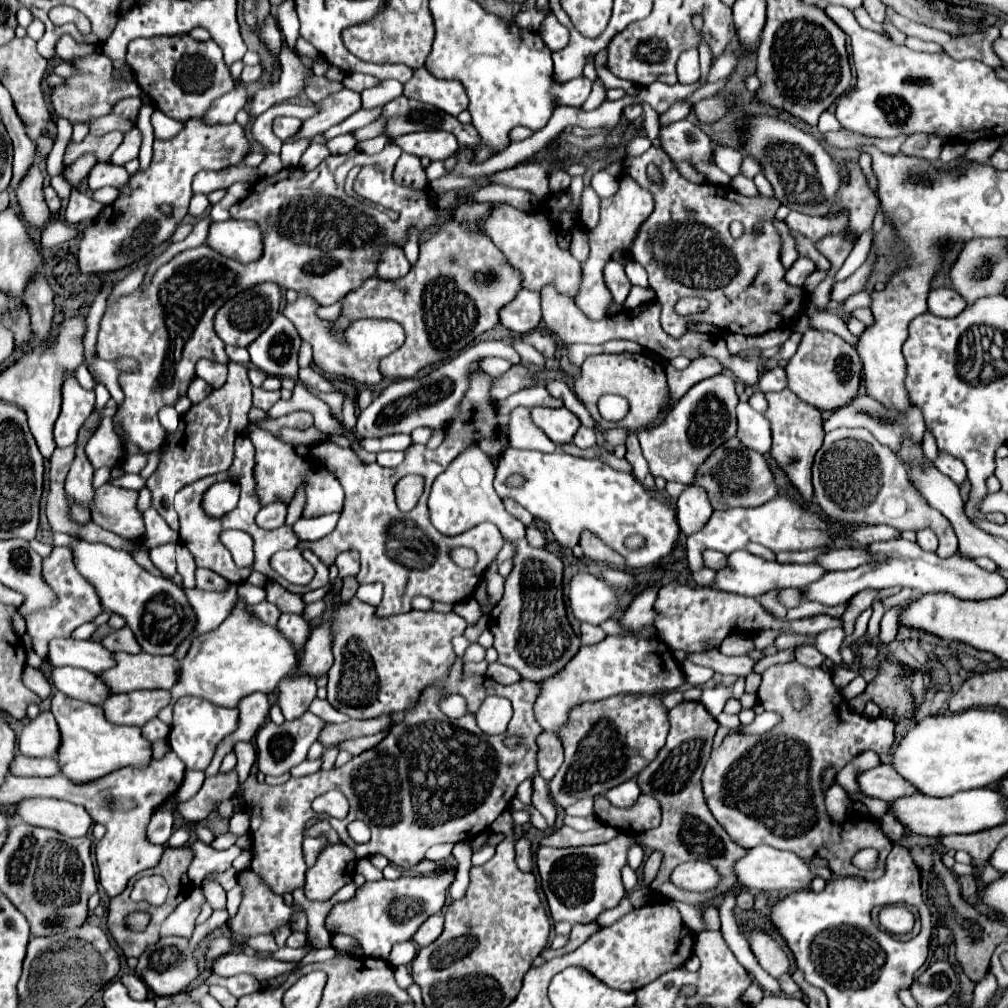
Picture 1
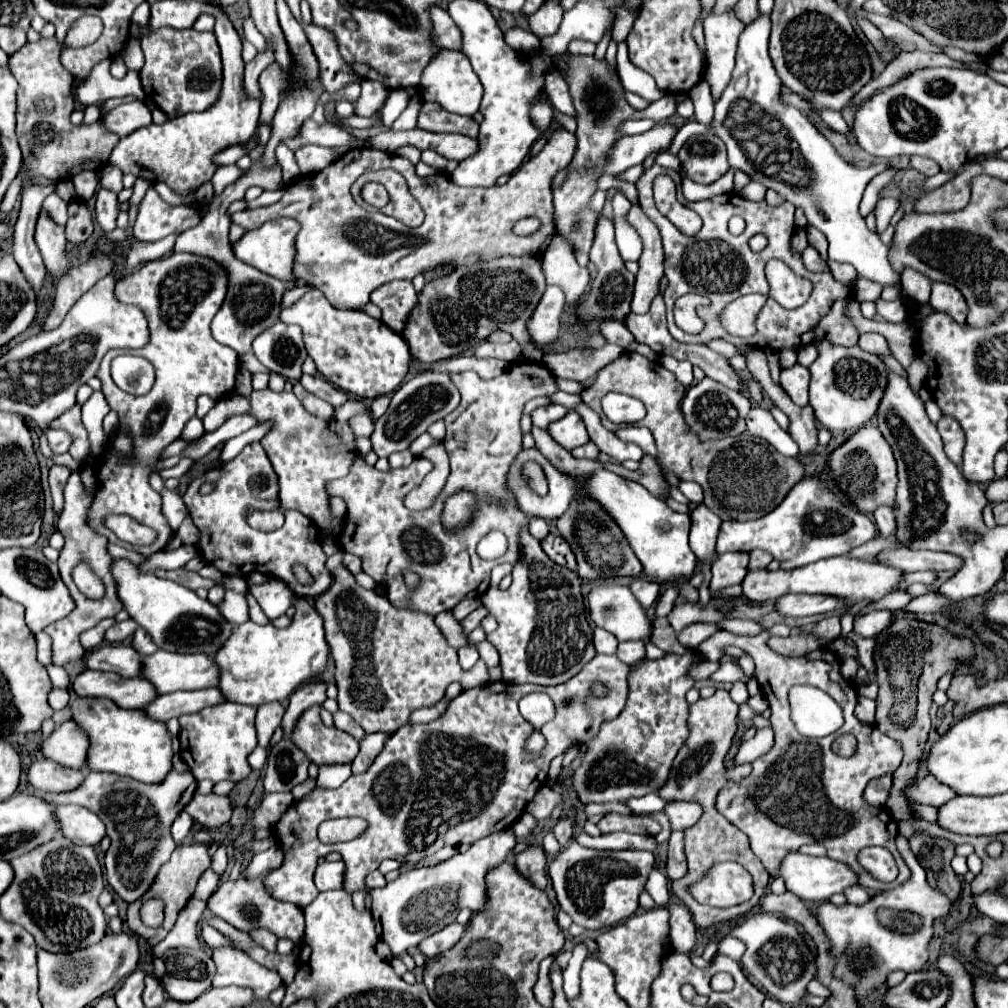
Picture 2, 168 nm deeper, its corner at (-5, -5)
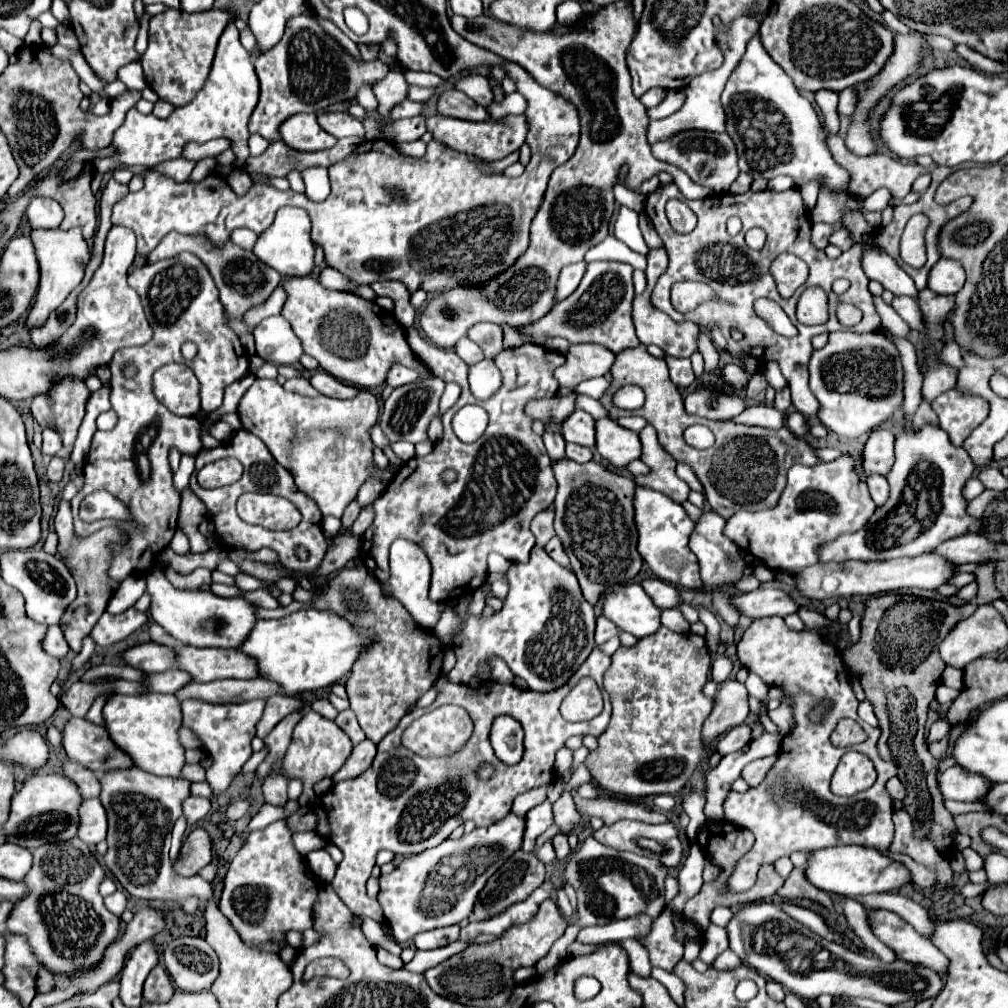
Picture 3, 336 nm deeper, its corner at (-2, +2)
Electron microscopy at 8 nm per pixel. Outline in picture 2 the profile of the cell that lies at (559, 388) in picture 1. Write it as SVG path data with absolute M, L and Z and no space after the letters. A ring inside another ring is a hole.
M579 403L575 407L575 411L581 415L581 419L585 421L585 427L589 431L589 437L591 441L607 455L615 457L617 461L625 461L625 459L633 459L633 461L639 461L645 453L639 449L639 445L631 445L631 443L625 443L621 441L615 433L607 431L601 421L599 421L599 415L589 409L585 403Z

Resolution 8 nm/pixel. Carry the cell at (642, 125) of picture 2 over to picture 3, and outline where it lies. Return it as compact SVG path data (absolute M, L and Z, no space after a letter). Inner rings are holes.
M670 90L668 96L666 96L666 100L664 100L660 106L648 110L648 116L650 116L652 120L666 118L666 116L674 114L676 110L680 110L682 104L684 104L684 100L686 100L686 92L684 92L684 90Z

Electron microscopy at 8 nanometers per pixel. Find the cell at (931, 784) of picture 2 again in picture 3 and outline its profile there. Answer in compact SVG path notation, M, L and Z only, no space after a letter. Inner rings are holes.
M962 766L948 768L938 776L938 782L944 798L962 802L980 800L992 788L992 782L984 782L980 774L968 774L968 770L964 770Z

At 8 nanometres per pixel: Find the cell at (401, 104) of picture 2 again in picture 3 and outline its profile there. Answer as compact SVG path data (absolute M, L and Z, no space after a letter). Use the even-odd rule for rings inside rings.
M412 86L412 90L408 92L410 100L418 100L418 102L426 102L428 98L432 98L436 92L436 88L420 88L420 86Z

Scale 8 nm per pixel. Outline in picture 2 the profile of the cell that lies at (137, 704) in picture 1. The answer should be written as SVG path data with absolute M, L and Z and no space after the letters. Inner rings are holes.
M199 689L199 691L187 691L187 693L169 693L169 695L159 695L143 713L151 715L153 721L163 721L167 723L171 717L181 717L185 713L195 713L203 707L223 703L223 695L219 689Z

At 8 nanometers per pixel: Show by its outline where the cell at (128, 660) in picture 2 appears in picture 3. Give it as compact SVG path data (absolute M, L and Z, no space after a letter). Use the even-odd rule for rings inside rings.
M146 642L146 644L134 646L134 648L126 650L122 654L122 658L130 666L144 670L148 674L164 672L168 668L176 668L174 648L168 648L168 646L162 646L162 644L156 644L156 642Z

